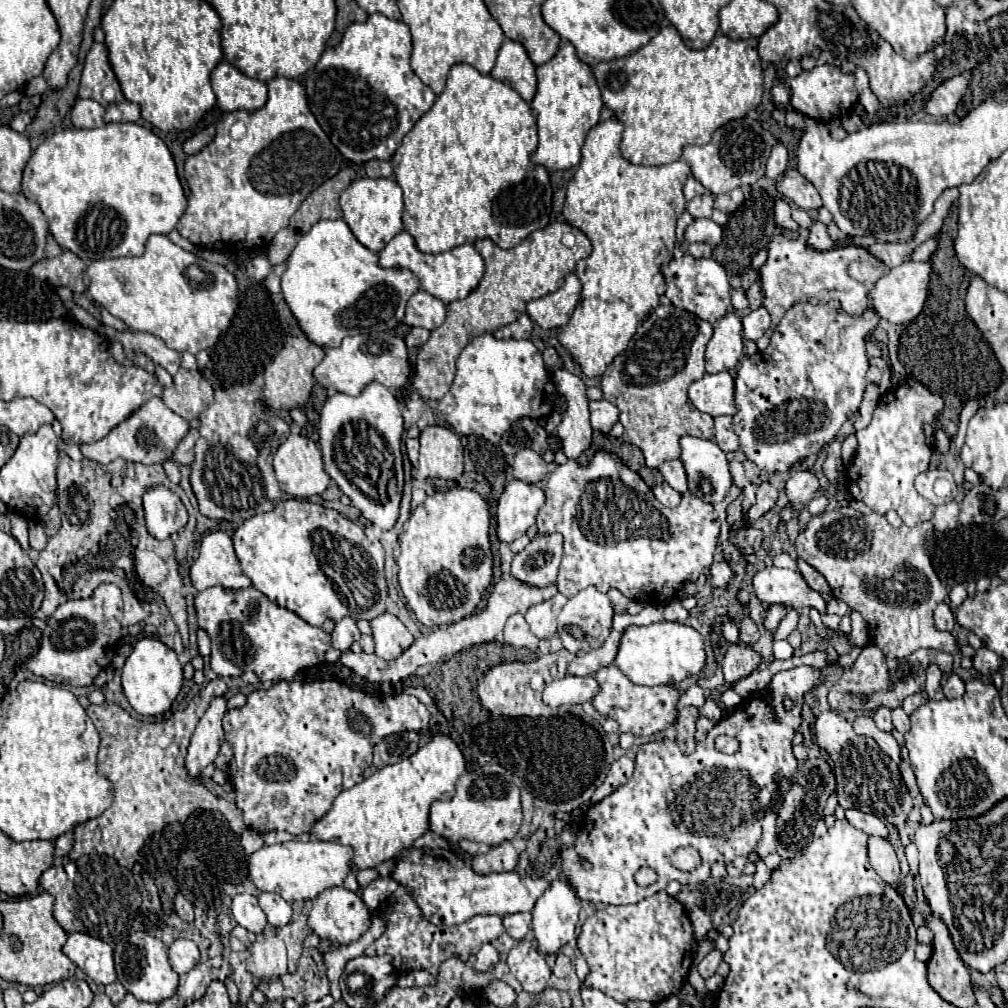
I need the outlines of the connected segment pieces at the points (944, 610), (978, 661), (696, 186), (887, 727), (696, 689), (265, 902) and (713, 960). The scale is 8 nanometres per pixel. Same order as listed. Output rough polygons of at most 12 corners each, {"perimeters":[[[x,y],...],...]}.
{"perimeters":[[[947,602],[935,608],[935,626],[953,630],[955,614]],[[983,646],[973,658],[981,674],[995,674],[1001,668],[1001,656]],[[691,176],[683,186],[687,200],[707,190]],[[885,706],[873,712],[879,730],[893,730],[891,710]],[[691,686],[679,698],[679,706],[701,708],[705,692],[701,686]],[[271,892],[259,896],[259,906],[271,926],[291,922],[291,906]],[[719,950],[699,962],[699,974],[703,978],[713,976],[721,954]]]}

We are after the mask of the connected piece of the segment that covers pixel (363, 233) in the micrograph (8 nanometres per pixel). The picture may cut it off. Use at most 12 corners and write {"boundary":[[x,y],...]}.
{"boundary":[[359,178],[343,220],[373,252],[403,230],[395,178]]}

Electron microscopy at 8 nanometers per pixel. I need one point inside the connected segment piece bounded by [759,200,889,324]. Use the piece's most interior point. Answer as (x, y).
(793, 273)

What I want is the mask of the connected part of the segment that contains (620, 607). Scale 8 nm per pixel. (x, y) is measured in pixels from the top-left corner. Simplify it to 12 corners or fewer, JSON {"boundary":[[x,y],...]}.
{"boundary":[[617,588],[607,592],[613,610],[625,612],[629,598]]}

